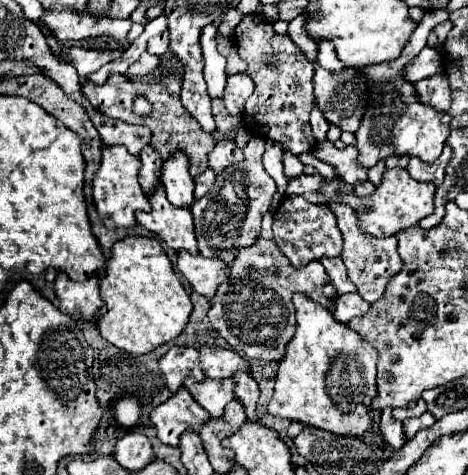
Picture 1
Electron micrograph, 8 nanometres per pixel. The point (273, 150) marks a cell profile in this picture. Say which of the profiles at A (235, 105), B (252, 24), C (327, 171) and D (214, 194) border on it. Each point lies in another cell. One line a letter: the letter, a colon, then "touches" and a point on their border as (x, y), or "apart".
A: apart
B: touches (277, 142)
C: apart
D: touches (265, 169)

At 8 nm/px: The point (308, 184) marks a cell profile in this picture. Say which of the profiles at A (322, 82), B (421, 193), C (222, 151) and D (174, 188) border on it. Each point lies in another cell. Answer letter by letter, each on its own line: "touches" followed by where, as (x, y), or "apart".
A: apart
B: touches (321, 195)
C: apart
D: apart

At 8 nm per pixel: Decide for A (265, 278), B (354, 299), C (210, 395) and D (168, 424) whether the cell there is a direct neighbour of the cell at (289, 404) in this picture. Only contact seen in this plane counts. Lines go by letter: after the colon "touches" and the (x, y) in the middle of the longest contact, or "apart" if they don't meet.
A: touches (295, 317)
B: touches (338, 320)
C: apart
D: apart

